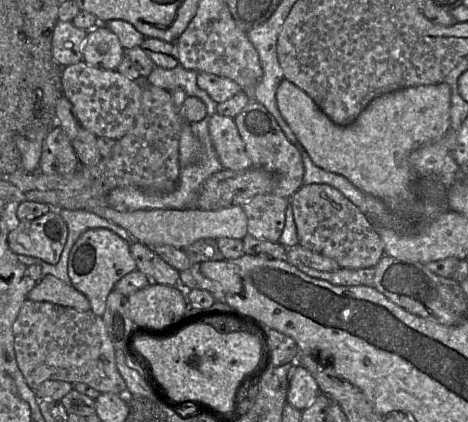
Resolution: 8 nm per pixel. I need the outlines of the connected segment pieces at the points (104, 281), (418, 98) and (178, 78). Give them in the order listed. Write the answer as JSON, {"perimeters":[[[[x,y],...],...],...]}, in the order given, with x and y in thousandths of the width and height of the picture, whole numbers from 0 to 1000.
{"perimeters":[[[[224,540],[182,547],[160,573],[145,614],[145,647],[154,675],[190,709],[194,737],[214,751],[220,751],[229,704],[246,685],[248,671],[291,637],[278,576]]],[[[605,187],[590,213],[592,254],[669,386],[731,415],[776,455],[818,476],[840,502],[895,502],[876,367],[900,346],[944,329],[964,296],[964,206],[953,190],[925,201],[870,206],[797,235],[744,299],[714,294],[647,213]]],[[[387,154],[370,164],[346,164],[329,159],[327,168],[308,190],[308,197],[348,209],[357,216],[391,213],[400,227],[419,230],[440,249],[444,275],[464,268],[459,242],[440,216],[421,201],[425,171],[400,166]]]]}

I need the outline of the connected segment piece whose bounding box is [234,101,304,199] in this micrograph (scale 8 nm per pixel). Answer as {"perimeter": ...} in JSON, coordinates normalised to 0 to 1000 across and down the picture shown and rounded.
{"perimeter":[[[536,239],[500,277],[502,296],[524,341],[538,396],[568,403],[588,417],[588,443],[579,460],[620,472],[647,438],[650,393],[639,355],[611,327],[588,280],[573,261]]]}

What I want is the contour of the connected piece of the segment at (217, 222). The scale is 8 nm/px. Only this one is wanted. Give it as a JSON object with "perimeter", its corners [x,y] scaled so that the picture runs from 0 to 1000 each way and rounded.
{"perimeter":[[[496,488],[462,500],[425,493],[389,495],[385,500],[310,495],[288,500],[250,500],[239,491],[184,498],[199,502],[271,545],[282,562],[312,581],[361,581],[391,592],[427,566],[468,564],[519,566],[530,555],[530,526],[519,488]]]}

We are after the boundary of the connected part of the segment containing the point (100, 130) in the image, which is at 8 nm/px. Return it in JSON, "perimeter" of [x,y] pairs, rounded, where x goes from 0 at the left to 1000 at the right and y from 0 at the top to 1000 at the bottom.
{"perimeter":[[[182,145],[132,164],[132,223],[154,246],[158,273],[175,303],[203,322],[246,334],[269,322],[286,301],[301,246],[303,197],[278,190],[252,166],[197,159]]]}

